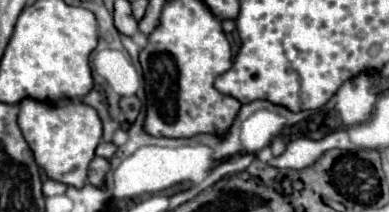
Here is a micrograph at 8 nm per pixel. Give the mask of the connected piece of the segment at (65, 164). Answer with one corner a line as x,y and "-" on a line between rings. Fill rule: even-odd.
22,98
20,100
20,114
18,126
38,162
48,174
48,178
58,180
68,186
84,186
86,184
86,170
90,160
94,158
94,150
102,138
102,122
96,110
80,100
60,98
58,102
36,100
36,98

